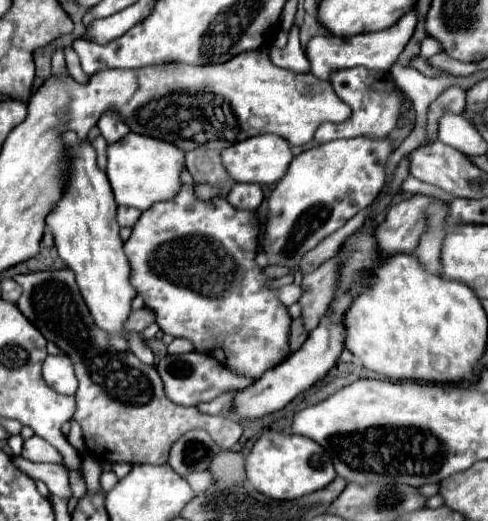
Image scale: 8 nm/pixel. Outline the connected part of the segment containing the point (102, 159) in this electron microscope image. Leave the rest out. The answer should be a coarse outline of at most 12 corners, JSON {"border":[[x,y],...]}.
{"border":[[96,137],[92,141],[98,153],[98,167],[106,169],[106,139]]}

